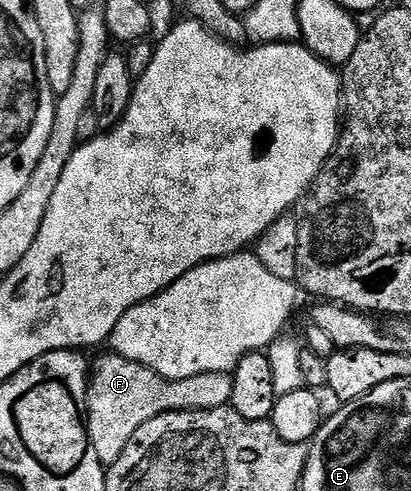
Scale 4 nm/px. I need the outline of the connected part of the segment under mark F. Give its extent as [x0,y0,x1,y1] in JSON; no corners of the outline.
[85,354,233,464]

